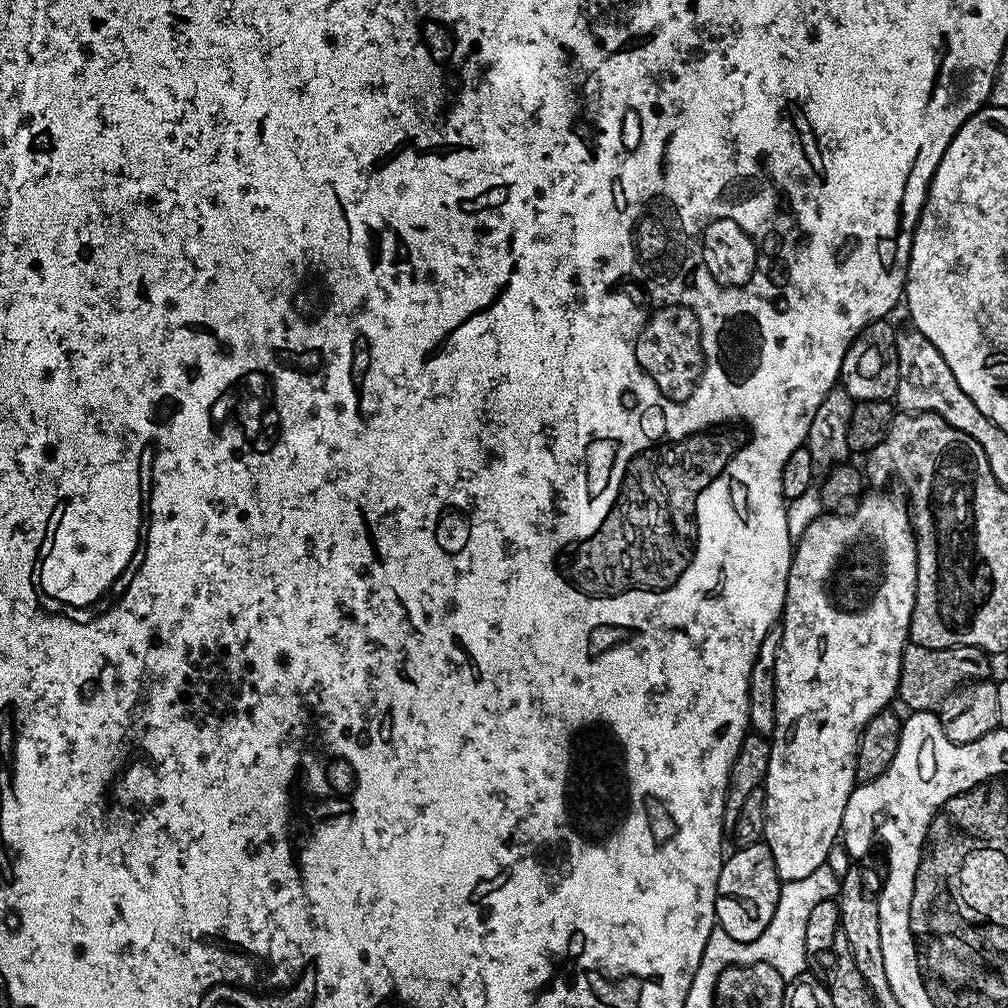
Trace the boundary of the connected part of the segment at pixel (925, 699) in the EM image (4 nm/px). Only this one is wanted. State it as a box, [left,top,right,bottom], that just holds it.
[898,642,989,712]

